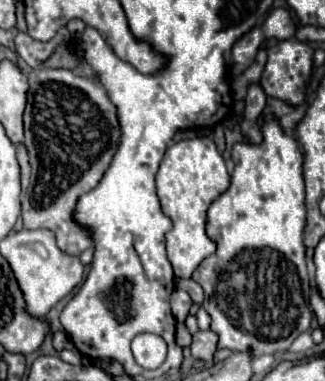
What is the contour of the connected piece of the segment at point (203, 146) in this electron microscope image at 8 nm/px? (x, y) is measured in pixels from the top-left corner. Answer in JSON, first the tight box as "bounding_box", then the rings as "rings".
{"bounding_box":[156,137,230,279],"rings":[[[212,137],[182,139],[166,151],[156,173],[156,189],[164,215],[174,223],[166,233],[166,253],[176,277],[190,279],[200,261],[216,251],[216,243],[206,235],[206,211],[212,201],[228,189],[228,185],[230,175]]]}

